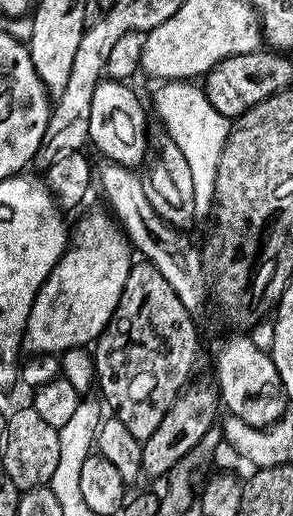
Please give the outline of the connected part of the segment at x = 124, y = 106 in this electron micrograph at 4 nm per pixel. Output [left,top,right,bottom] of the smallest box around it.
[89,80,151,168]

